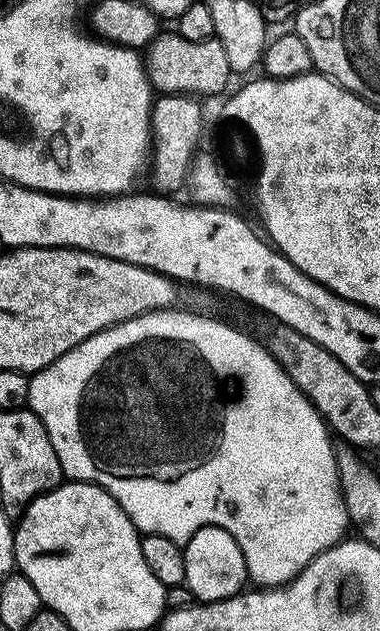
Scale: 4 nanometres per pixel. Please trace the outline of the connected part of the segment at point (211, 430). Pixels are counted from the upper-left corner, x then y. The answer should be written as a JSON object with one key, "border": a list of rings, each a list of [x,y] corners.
{"border":[[[166,311],[164,313],[148,313],[142,317],[136,317],[133,321],[128,321],[122,325],[116,325],[113,329],[108,329],[99,335],[95,335],[91,339],[87,339],[82,345],[75,347],[67,355],[63,355],[63,359],[59,359],[51,367],[47,367],[41,373],[36,374],[29,383],[28,408],[32,409],[35,415],[39,415],[39,419],[43,419],[43,423],[47,427],[47,435],[51,435],[51,443],[59,455],[59,463],[63,467],[66,478],[68,478],[70,482],[88,483],[91,485],[98,485],[99,488],[105,489],[117,500],[119,507],[123,507],[123,511],[133,520],[133,526],[135,526],[138,531],[145,535],[150,533],[163,535],[182,547],[188,545],[190,539],[193,538],[200,529],[219,527],[223,531],[227,531],[233,536],[235,543],[239,543],[239,547],[243,547],[243,559],[247,559],[249,579],[254,586],[275,589],[288,585],[289,582],[299,576],[302,571],[304,571],[305,568],[307,568],[307,566],[320,555],[320,553],[325,553],[331,547],[340,545],[342,541],[346,540],[348,533],[345,532],[350,532],[351,522],[349,519],[349,512],[345,506],[345,499],[341,496],[339,457],[336,457],[336,455],[333,454],[334,438],[331,436],[331,430],[329,426],[326,425],[324,417],[322,417],[321,414],[314,409],[313,404],[311,404],[310,401],[298,391],[295,382],[285,374],[285,368],[282,367],[271,354],[269,354],[268,349],[266,349],[260,341],[253,340],[248,333],[234,327],[232,324],[224,321],[215,321],[212,317],[196,317],[193,313]]]}

